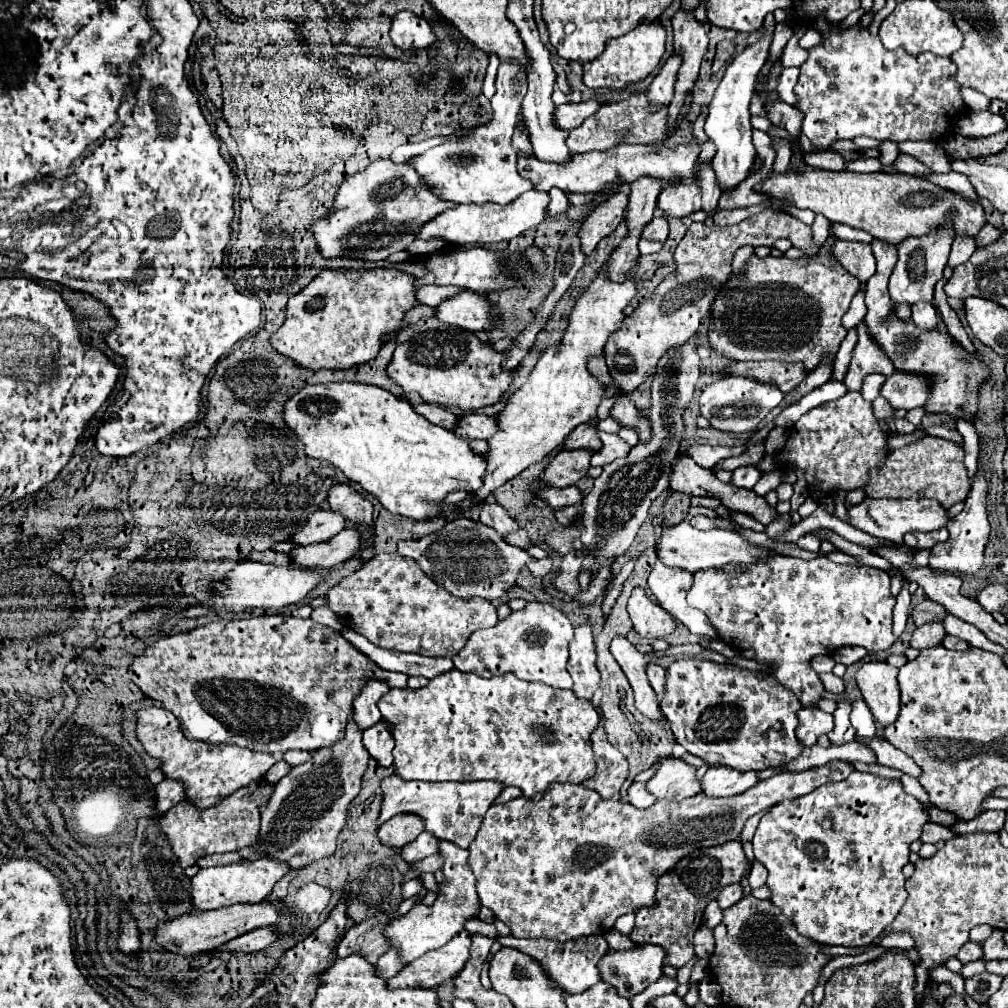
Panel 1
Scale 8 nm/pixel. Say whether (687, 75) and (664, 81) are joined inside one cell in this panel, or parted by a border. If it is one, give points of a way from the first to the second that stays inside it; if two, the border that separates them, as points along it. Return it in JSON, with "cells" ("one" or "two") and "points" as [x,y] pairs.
{"cells":"two","points":[[668,105],[671,103],[671,100],[673,99],[675,93],[675,80],[678,76],[678,71],[683,61],[683,54],[679,52],[674,52]]}

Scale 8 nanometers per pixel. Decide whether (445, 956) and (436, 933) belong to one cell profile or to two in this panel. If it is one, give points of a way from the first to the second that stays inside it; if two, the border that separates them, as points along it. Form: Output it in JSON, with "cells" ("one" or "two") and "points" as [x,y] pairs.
{"cells":"two","points":[[417,959],[428,951],[444,947],[446,943],[450,942],[450,939],[454,938],[454,935],[457,935],[464,929]]}

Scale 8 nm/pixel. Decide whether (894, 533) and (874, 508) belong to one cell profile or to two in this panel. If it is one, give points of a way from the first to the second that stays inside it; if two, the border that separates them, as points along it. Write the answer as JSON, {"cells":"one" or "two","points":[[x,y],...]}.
{"cells":"one","points":[[889,523]]}

